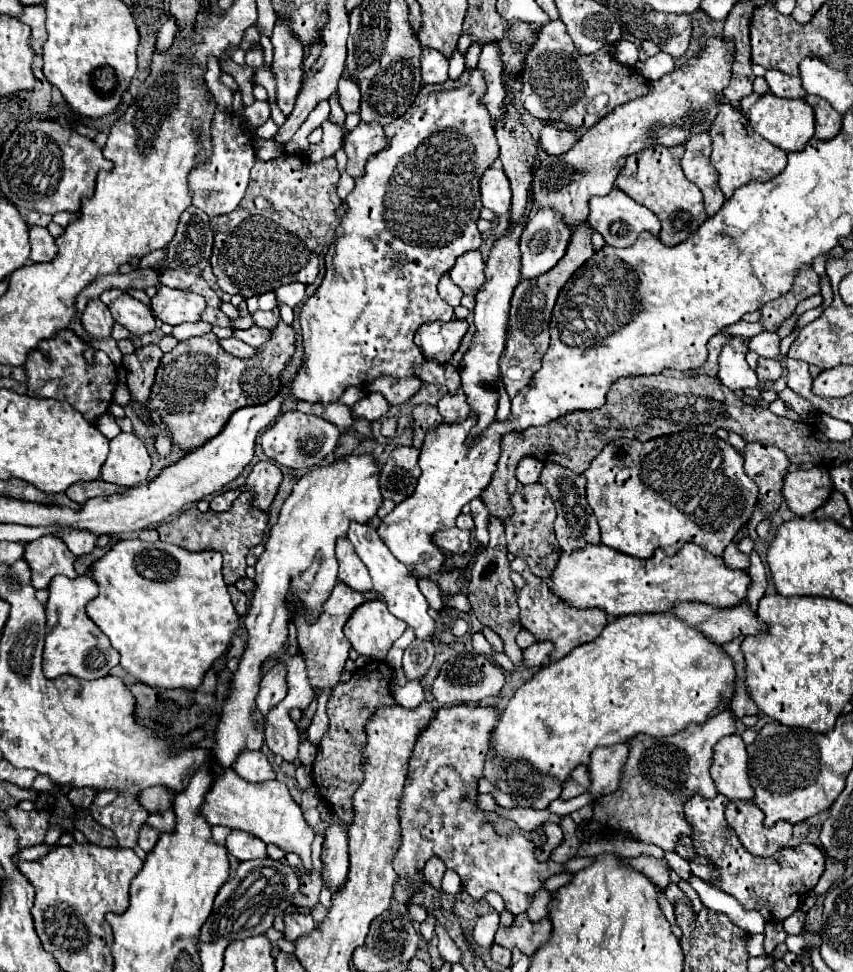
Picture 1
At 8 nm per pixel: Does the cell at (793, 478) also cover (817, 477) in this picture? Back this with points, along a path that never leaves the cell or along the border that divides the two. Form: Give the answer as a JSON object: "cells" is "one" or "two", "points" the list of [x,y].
{"cells":"one","points":[[805,475]]}

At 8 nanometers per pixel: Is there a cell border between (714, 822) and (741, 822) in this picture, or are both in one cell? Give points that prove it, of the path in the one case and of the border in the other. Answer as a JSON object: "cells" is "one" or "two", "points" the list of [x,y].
{"cells":"two","points":[[731,801],[725,809],[726,820],[738,835],[742,846],[750,854],[757,857],[772,857],[783,847],[789,847]]}

